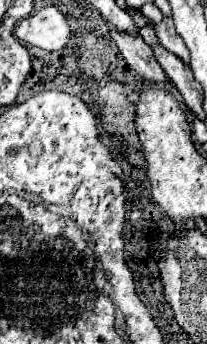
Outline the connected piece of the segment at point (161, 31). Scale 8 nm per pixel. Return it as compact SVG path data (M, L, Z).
M165 16L163 22L155 26L155 32L157 32L159 42L161 42L169 52L177 54L177 56L183 60L183 64L189 66L189 52L187 52L187 46L183 44L183 38L175 32L175 26L171 24L171 18L169 18L169 16Z

